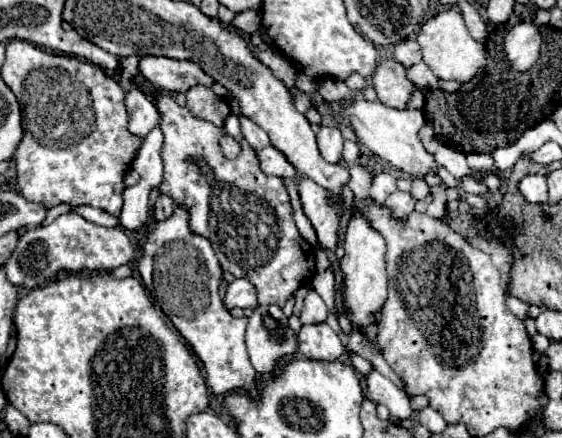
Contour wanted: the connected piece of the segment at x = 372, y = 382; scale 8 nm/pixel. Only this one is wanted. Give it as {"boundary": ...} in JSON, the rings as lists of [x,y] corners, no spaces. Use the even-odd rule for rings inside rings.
{"boundary":[[[374,368],[366,374],[366,398],[376,404],[384,404],[390,410],[390,416],[400,420],[406,420],[412,414],[408,394]]]}

